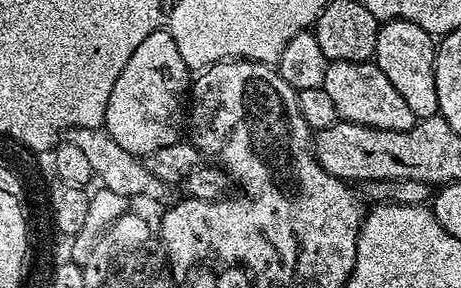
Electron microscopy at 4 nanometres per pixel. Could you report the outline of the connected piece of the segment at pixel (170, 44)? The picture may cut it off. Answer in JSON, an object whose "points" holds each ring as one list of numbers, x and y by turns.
{"points":[[159,30,148,34,136,46,128,66,120,70,112,94,108,94,108,110,104,131,124,150,145,158,164,146,172,146,184,132,184,105,192,88,192,72,178,49,175,33]]}

